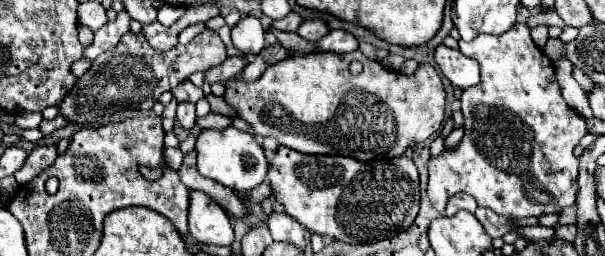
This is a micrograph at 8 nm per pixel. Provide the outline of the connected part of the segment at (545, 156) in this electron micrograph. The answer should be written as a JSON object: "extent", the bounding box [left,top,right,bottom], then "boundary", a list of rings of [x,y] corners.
{"extent":[428,23,588,219],"boundary":[[[516,23],[498,37],[480,33],[470,43],[460,41],[460,51],[480,63],[482,81],[464,89],[460,97],[466,119],[462,143],[454,151],[446,149],[440,157],[432,157],[428,163],[428,197],[434,209],[444,213],[448,199],[456,193],[470,193],[480,207],[488,207],[508,219],[560,213],[562,209],[574,205],[578,189],[578,159],[572,151],[580,137],[588,133],[586,121],[566,105],[556,81],[554,65],[534,45],[528,25]]]}

